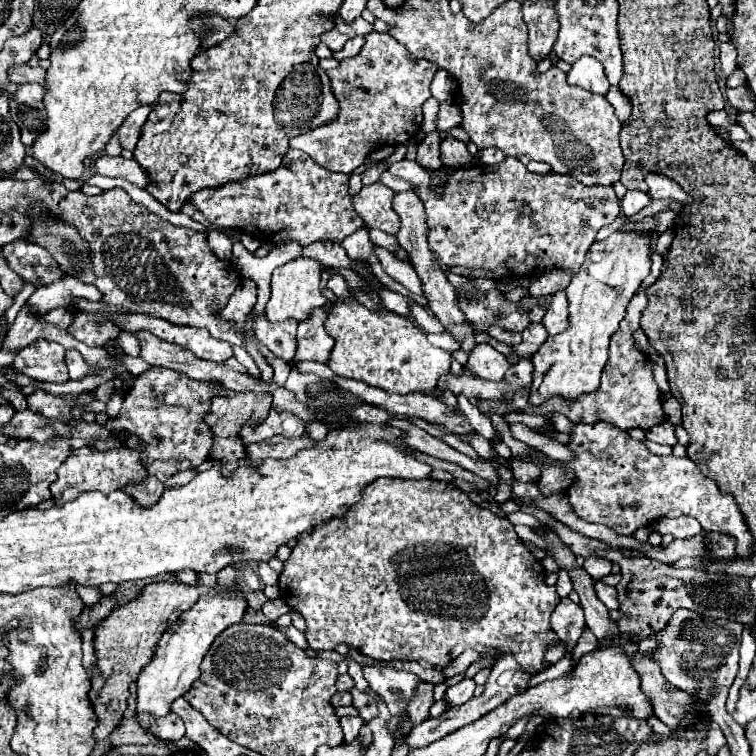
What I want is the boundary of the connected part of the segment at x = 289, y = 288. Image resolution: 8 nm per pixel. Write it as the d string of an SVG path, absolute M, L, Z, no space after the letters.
M295 258L291 262L287 262L285 266L277 268L273 272L273 280L271 280L271 298L265 306L265 316L269 322L283 322L283 320L295 320L297 324L307 320L313 312L313 308L323 308L327 298L321 294L319 282L321 282L321 264L317 260L311 258Z

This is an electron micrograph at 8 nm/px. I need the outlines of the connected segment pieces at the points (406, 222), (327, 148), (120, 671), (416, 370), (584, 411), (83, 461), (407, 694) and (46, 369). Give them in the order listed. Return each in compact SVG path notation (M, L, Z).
M401 192L401 194L395 194L393 198L393 210L399 214L401 218L401 228L397 232L397 242L401 244L401 248L407 252L409 256L409 262L413 264L419 280L421 280L421 288L423 288L423 294L425 298L429 300L429 308L433 310L433 314L441 320L441 324L461 340L461 348L471 352L475 342L473 342L473 328L467 324L463 312L457 308L457 298L455 298L455 288L449 284L445 272L441 270L441 266L433 260L433 252L427 244L427 224L425 224L425 208L423 208L423 202L419 200L419 196L415 192Z
M371 32L365 36L365 46L355 58L343 58L337 68L327 72L331 92L339 100L335 120L295 136L289 140L289 146L303 150L331 172L353 174L369 152L385 144L405 144L419 134L423 122L421 106L431 96L429 86L437 70L439 68L429 60L425 60L425 68L415 68L409 50L401 42L391 34Z
M151 582L143 588L143 592L131 600L129 604L113 610L97 628L95 628L95 650L97 650L97 666L99 676L93 676L91 686L91 702L99 724L95 728L95 738L107 738L113 728L121 722L123 712L127 708L129 684L139 678L141 670L153 658L153 648L161 638L161 632L175 620L181 612L189 610L207 588L195 588L183 582Z
M333 274L327 288L337 296L329 312L329 320L325 322L327 334L335 340L329 368L337 376L363 380L371 386L403 394L431 392L437 386L439 376L449 372L451 354L441 348L433 348L425 332L419 330L409 318L403 318L387 308L381 312L369 312L349 296L349 286L341 274Z
M639 290L637 296L627 306L627 316L621 320L619 330L613 334L611 348L609 348L609 360L601 374L601 386L597 392L591 392L585 396L585 400L575 400L569 404L567 400L549 400L545 408L541 408L541 414L545 412L559 412L565 414L573 424L595 424L595 422L609 422L621 430L629 428L643 428L649 430L665 420L663 408L661 408L661 390L653 378L653 366L649 356L645 356L633 342L633 330L639 328L641 312L645 310L647 298L645 290Z
M83 446L79 450L73 450L71 456L61 464L61 468L57 470L57 480L51 484L51 492L53 492L53 500L61 506L75 500L81 492L99 490L103 494L109 494L113 490L123 490L129 482L139 484L143 482L145 476L147 476L145 468L141 468L137 452L131 448L115 448L115 450L99 452Z
M365 664L363 666L363 676L369 682L371 690L377 692L387 708L391 710L391 720L389 720L389 730L395 732L397 720L399 720L399 710L407 706L409 698L413 696L413 688L417 684L417 676L411 672L395 670L395 668L383 668L377 664Z
M39 340L19 351L13 364L19 372L39 382L67 382L65 348L53 341Z

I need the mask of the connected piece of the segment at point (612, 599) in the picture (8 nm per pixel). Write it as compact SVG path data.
M595 582L595 592L607 604L609 610L615 610L617 608L617 590L613 586L607 586L603 582Z

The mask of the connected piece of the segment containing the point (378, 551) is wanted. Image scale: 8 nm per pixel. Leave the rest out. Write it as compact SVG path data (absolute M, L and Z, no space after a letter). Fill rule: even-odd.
M381 478L369 484L363 492L361 504L353 508L353 512L347 512L345 518L331 520L329 524L323 524L321 528L315 528L307 536L297 538L297 546L291 550L289 560L285 562L285 568L279 578L279 588L283 594L289 594L291 598L285 598L285 602L299 612L305 622L305 638L307 644L313 650L335 650L339 644L347 644L349 648L361 652L363 656L369 656L373 660L381 662L393 662L393 660L425 660L431 662L439 668L445 668L449 664L449 650L455 644L465 642L469 648L477 650L483 658L497 660L497 656L505 652L513 652L515 660L525 668L527 672L541 672L545 668L543 664L543 654L545 648L557 640L557 634L553 632L549 624L549 616L553 612L553 604L557 604L559 596L555 592L555 586L545 584L545 570L541 562L531 554L531 550L519 540L519 536L513 530L513 524L509 520L499 518L495 512L491 512L485 504L477 504L453 486L451 482L441 482L441 480L401 480L401 478Z

